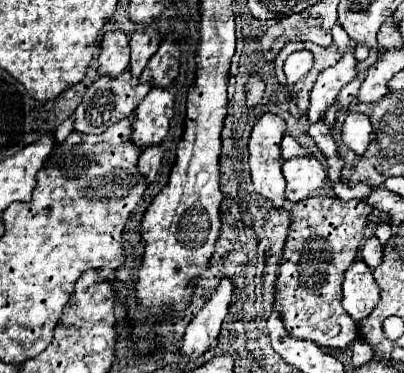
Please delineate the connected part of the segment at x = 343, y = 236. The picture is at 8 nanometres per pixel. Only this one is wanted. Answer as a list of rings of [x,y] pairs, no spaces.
[[[321,195],[293,203],[289,213],[289,235],[283,247],[273,305],[283,313],[281,321],[291,337],[313,341],[319,347],[345,349],[357,339],[357,325],[341,307],[341,275],[357,257],[371,207],[359,199],[343,201]]]

